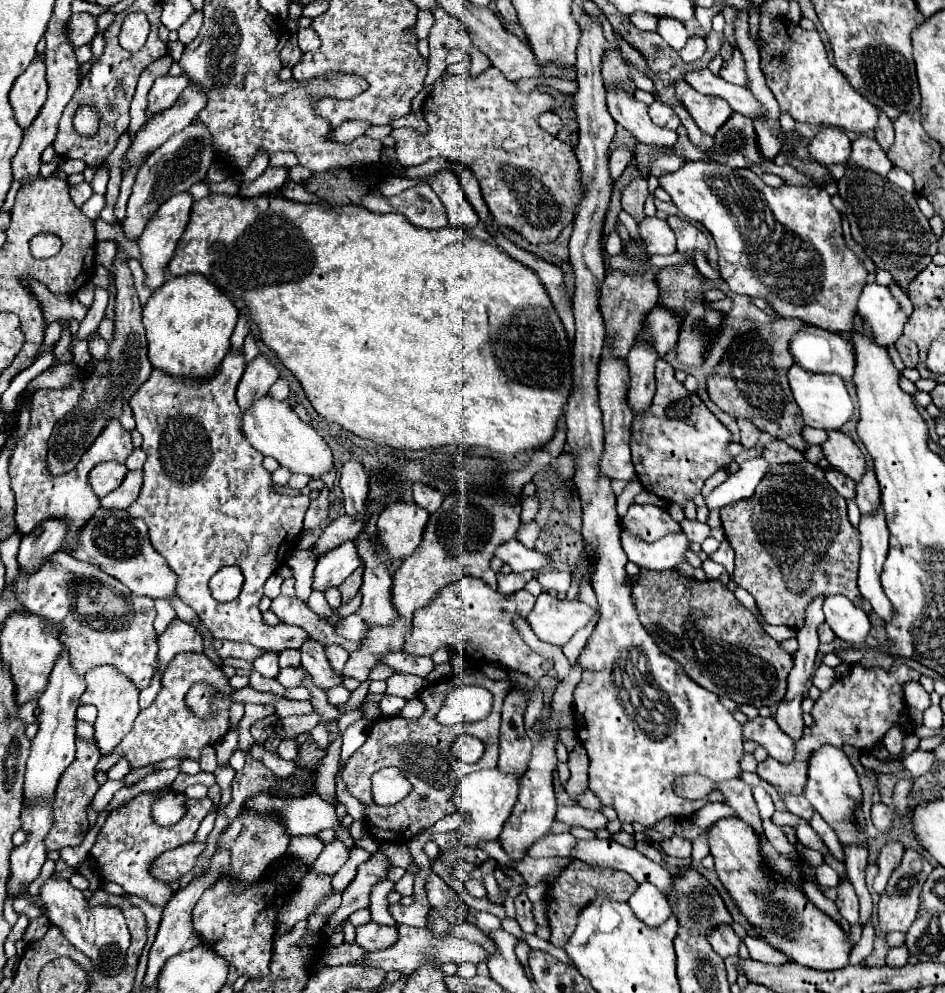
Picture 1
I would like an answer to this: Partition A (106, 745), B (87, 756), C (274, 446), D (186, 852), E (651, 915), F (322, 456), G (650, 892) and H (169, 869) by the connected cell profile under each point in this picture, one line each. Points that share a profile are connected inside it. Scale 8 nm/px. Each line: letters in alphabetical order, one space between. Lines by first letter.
A
B
C F
D H
E G

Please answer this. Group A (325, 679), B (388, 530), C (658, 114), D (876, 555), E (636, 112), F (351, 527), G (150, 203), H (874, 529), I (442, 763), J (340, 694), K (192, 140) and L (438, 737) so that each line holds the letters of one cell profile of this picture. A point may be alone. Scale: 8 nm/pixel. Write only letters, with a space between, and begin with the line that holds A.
A
B
C
D H
E
F
G K
I L
J

